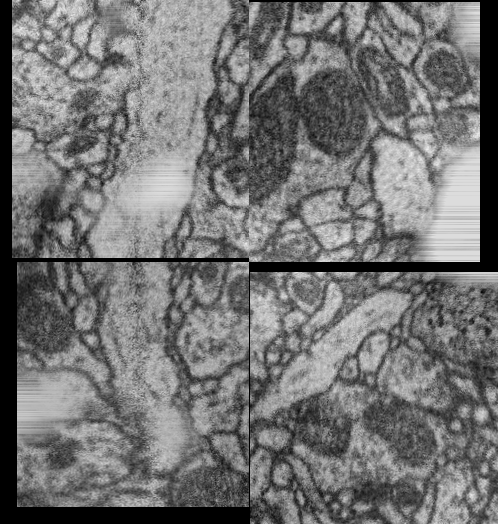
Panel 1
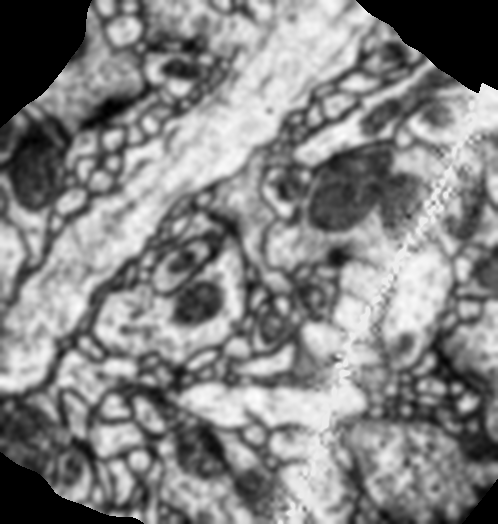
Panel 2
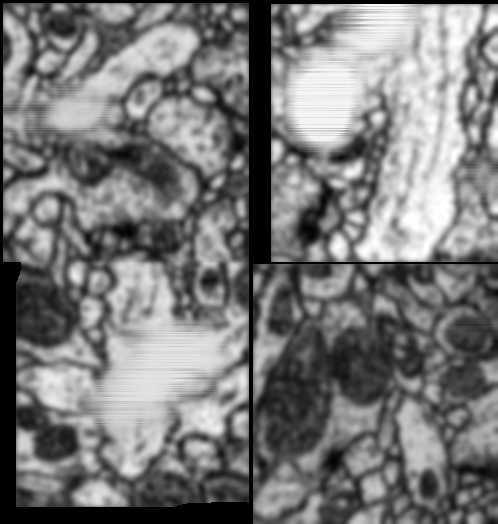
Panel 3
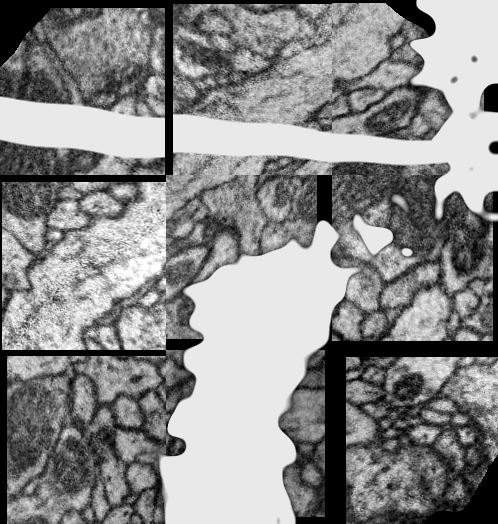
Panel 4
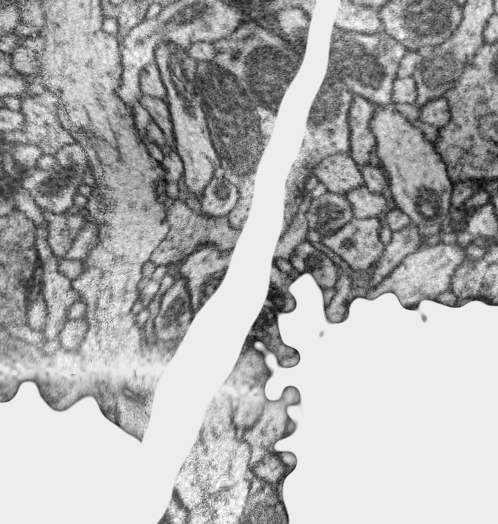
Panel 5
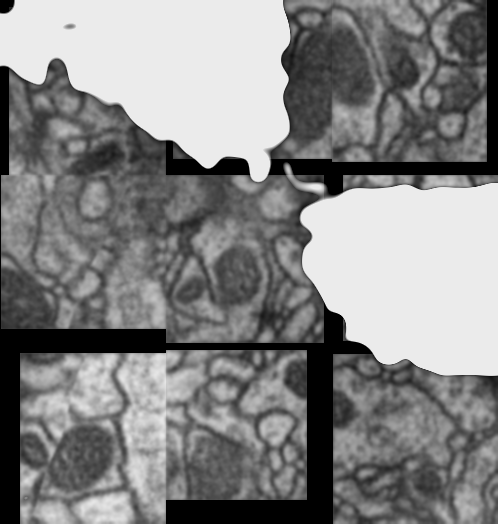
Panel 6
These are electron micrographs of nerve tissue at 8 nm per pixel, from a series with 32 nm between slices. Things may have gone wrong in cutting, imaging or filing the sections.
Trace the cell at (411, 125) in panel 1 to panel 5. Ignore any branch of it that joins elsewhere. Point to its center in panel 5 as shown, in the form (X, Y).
(413, 60)

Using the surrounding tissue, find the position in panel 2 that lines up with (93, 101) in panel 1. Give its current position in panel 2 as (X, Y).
(208, 33)

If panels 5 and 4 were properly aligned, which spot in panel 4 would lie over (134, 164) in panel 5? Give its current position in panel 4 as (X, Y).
(289, 104)

